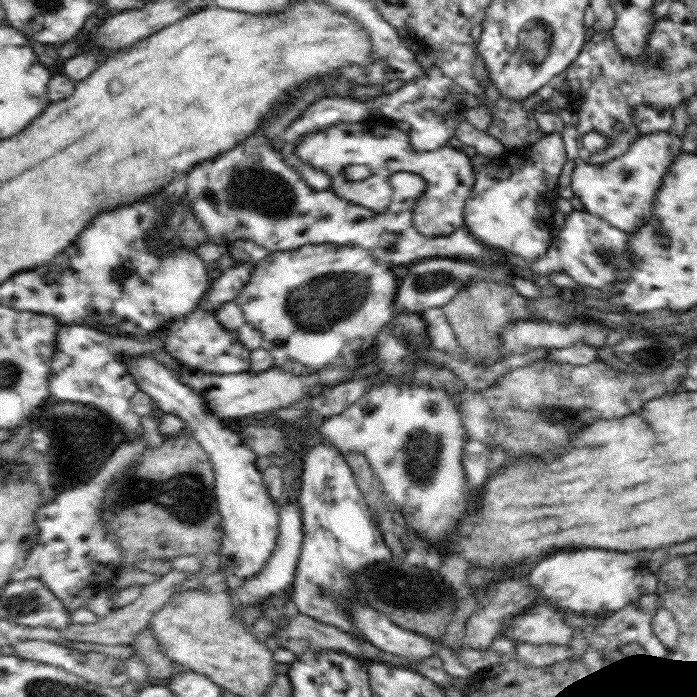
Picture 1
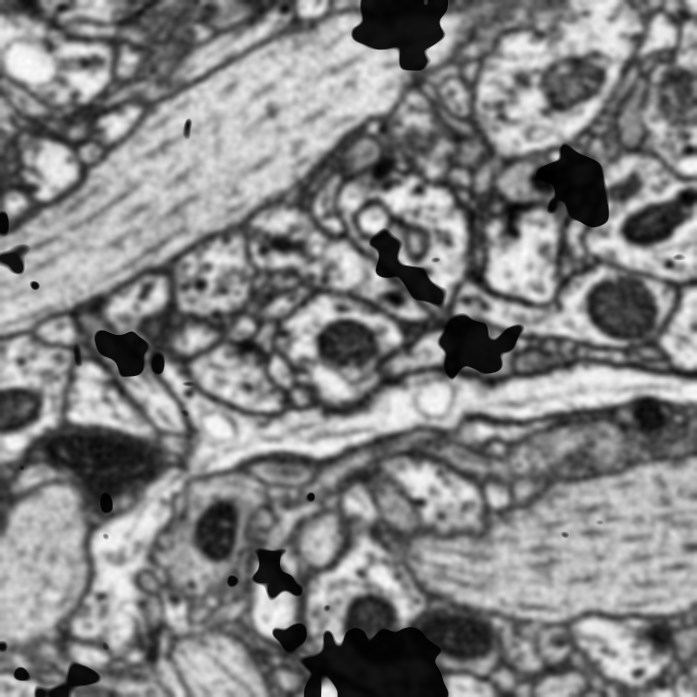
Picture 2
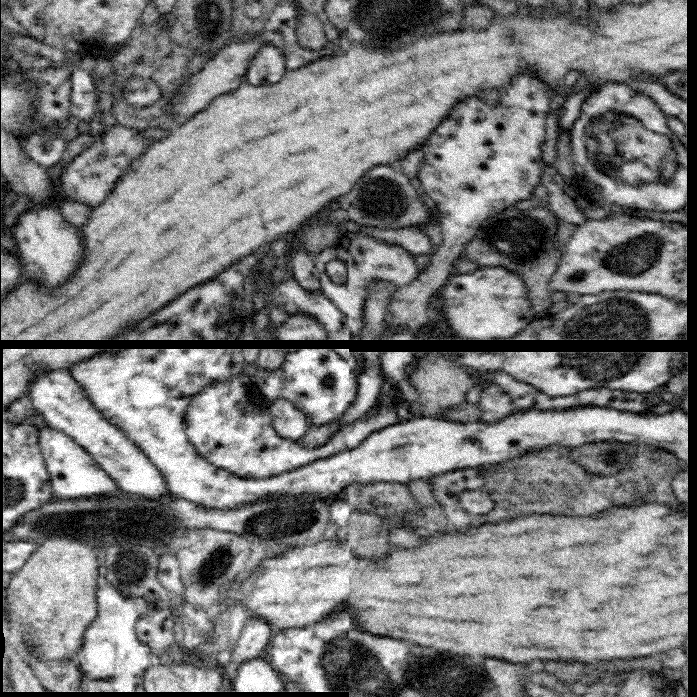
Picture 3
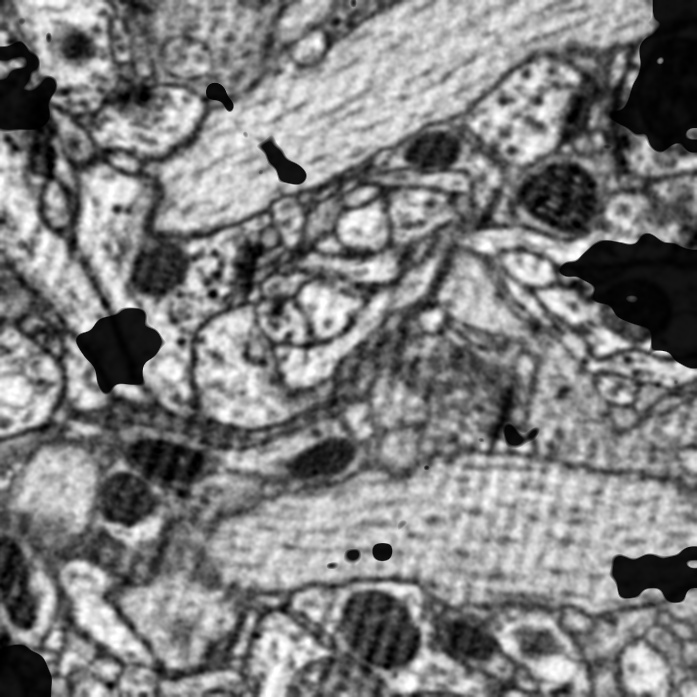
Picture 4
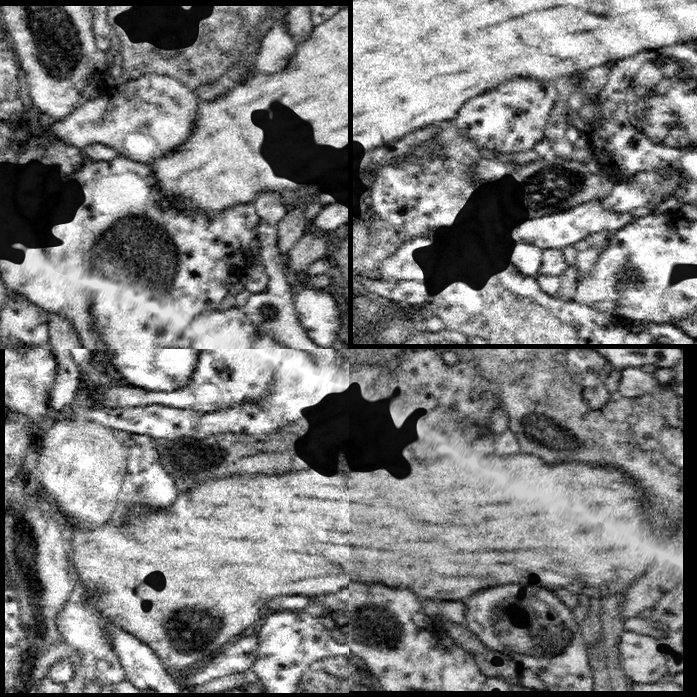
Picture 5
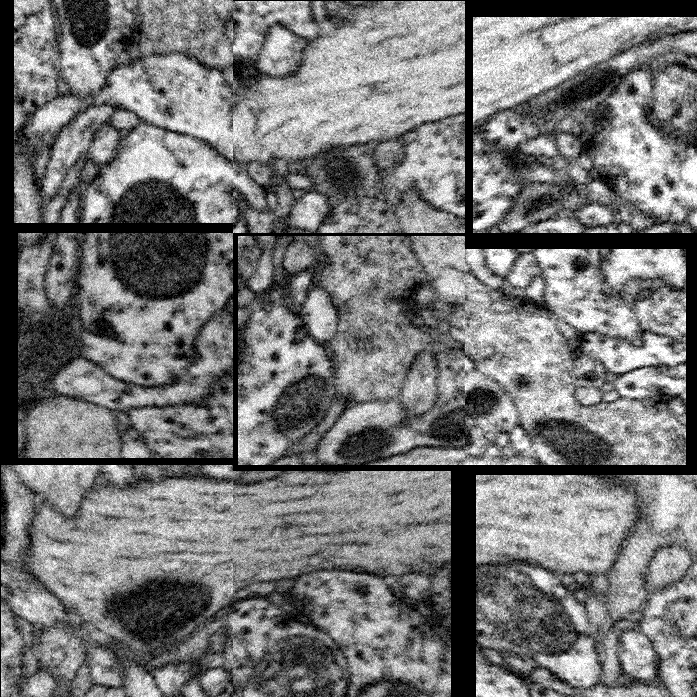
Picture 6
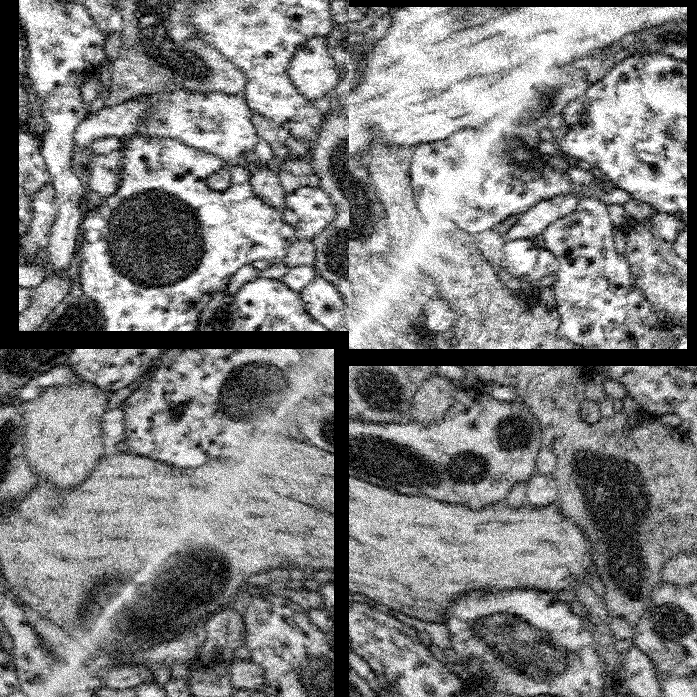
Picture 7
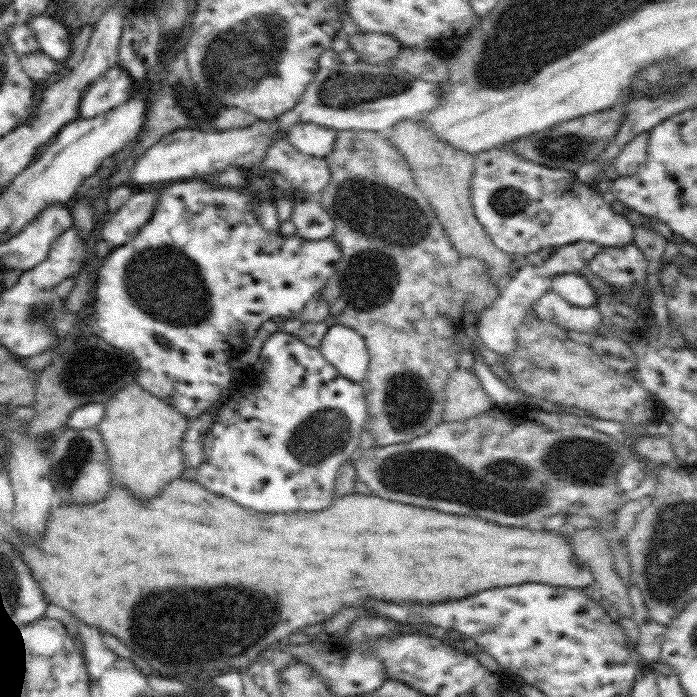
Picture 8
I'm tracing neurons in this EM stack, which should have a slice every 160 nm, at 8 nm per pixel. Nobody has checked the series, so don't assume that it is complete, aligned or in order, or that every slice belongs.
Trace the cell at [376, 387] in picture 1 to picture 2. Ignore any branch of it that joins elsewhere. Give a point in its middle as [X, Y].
[447, 502]

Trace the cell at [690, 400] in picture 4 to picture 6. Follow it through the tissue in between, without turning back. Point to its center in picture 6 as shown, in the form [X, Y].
[687, 491]

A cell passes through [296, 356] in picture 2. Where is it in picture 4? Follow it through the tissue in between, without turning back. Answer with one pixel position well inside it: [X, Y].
[332, 305]

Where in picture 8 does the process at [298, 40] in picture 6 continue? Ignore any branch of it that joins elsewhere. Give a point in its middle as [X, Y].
[311, 138]

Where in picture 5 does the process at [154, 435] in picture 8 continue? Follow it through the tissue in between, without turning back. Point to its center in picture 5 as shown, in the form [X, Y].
[83, 466]

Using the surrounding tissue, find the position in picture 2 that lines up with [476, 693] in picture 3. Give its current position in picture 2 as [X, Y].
[484, 654]

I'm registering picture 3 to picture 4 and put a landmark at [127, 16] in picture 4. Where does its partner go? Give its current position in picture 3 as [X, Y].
[77, 58]

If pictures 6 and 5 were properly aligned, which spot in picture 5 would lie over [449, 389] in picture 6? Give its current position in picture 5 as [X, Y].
[426, 397]

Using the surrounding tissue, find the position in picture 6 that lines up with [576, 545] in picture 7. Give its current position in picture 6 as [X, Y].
[574, 513]

